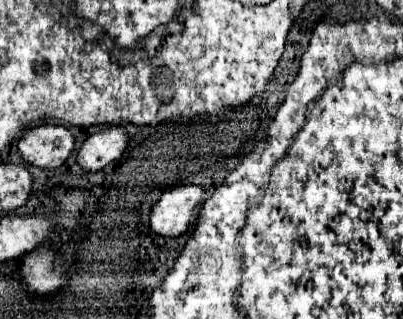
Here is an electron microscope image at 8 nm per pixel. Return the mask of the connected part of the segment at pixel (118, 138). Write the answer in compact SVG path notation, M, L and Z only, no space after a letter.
M106 126L86 138L78 152L78 162L88 172L98 172L112 160L118 160L128 148L130 136L124 126Z

